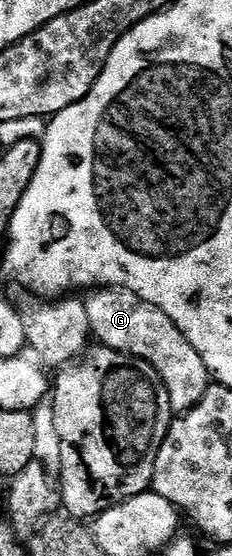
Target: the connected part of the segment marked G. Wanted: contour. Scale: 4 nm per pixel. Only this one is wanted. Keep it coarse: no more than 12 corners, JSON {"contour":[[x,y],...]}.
{"contour":[[121,288],[85,303],[101,345],[152,364],[175,415],[212,384],[160,308]]}

